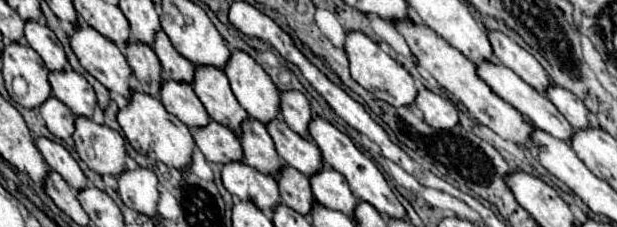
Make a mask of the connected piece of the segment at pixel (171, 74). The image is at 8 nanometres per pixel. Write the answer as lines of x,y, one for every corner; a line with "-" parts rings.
159,32
153,44
155,54
159,56
161,64
163,64
163,76
165,80
175,80
175,82
185,82
185,84
193,84
195,78
195,66
191,66
191,62
187,62
173,46
171,40
167,38
165,32

